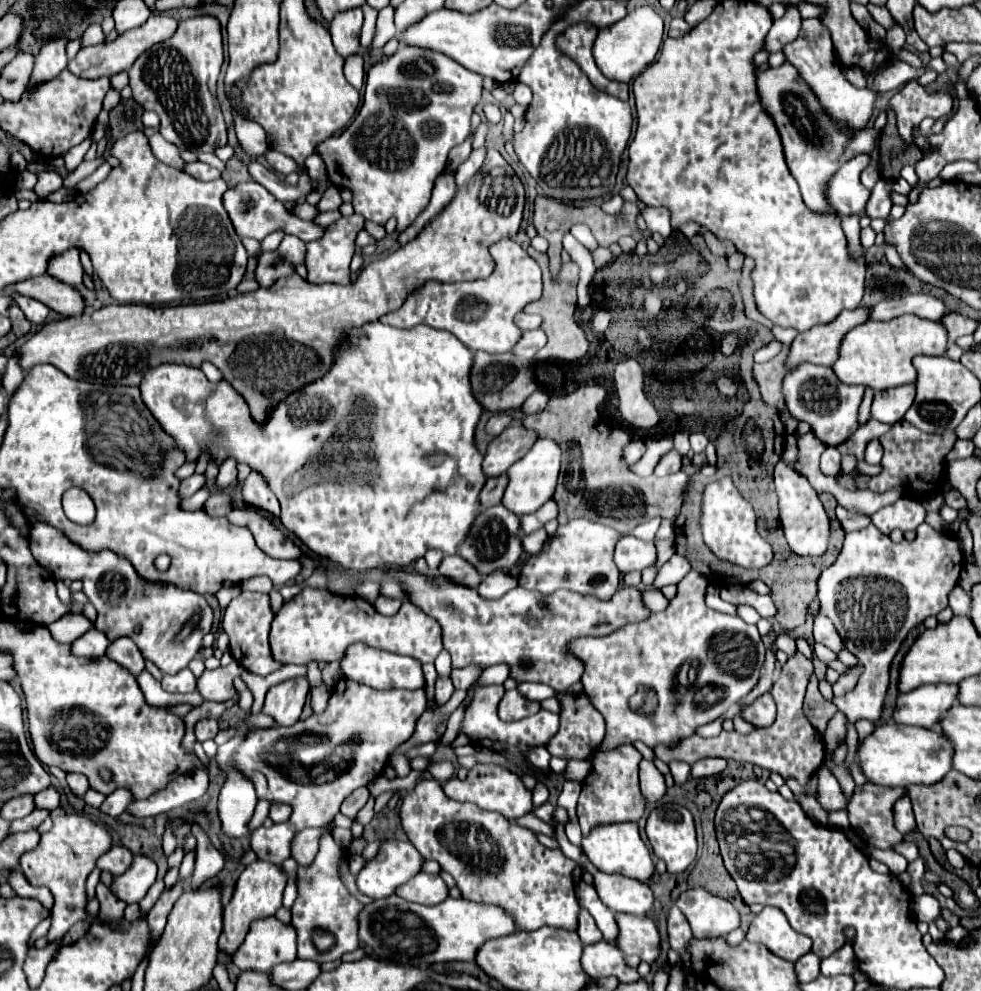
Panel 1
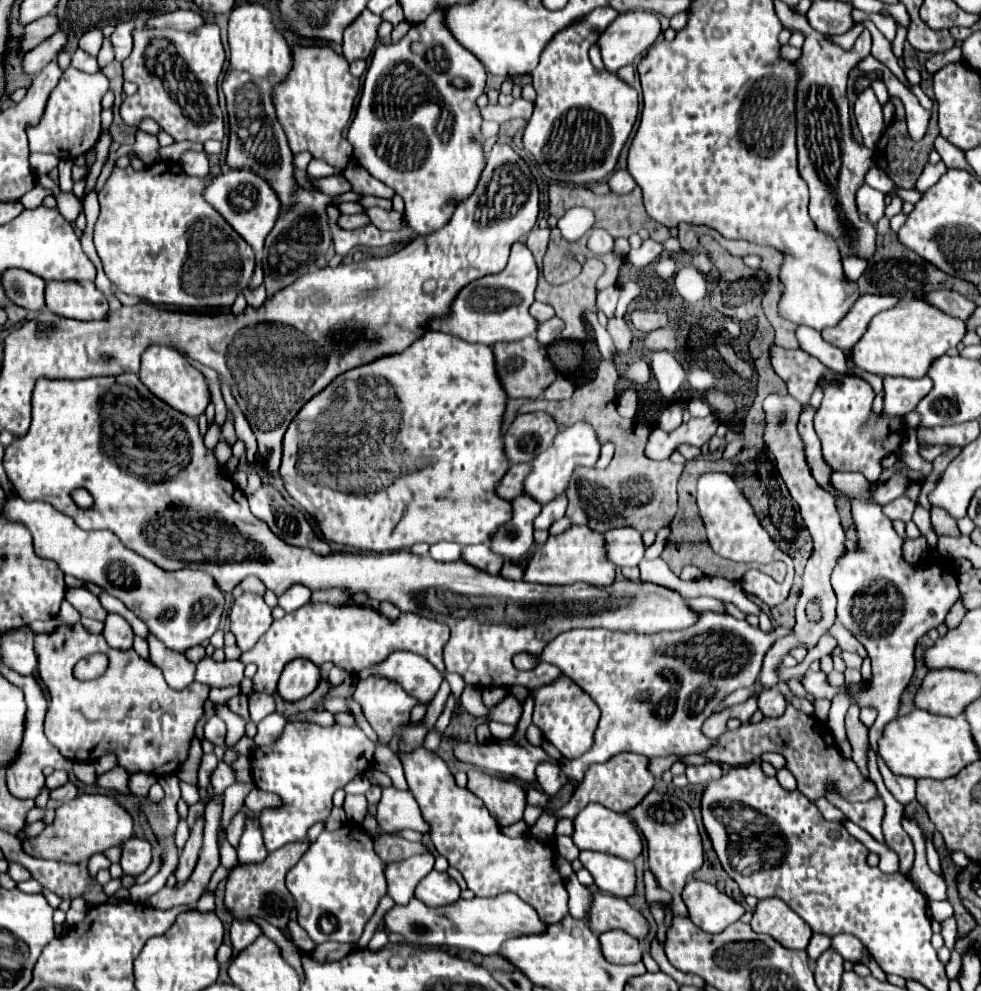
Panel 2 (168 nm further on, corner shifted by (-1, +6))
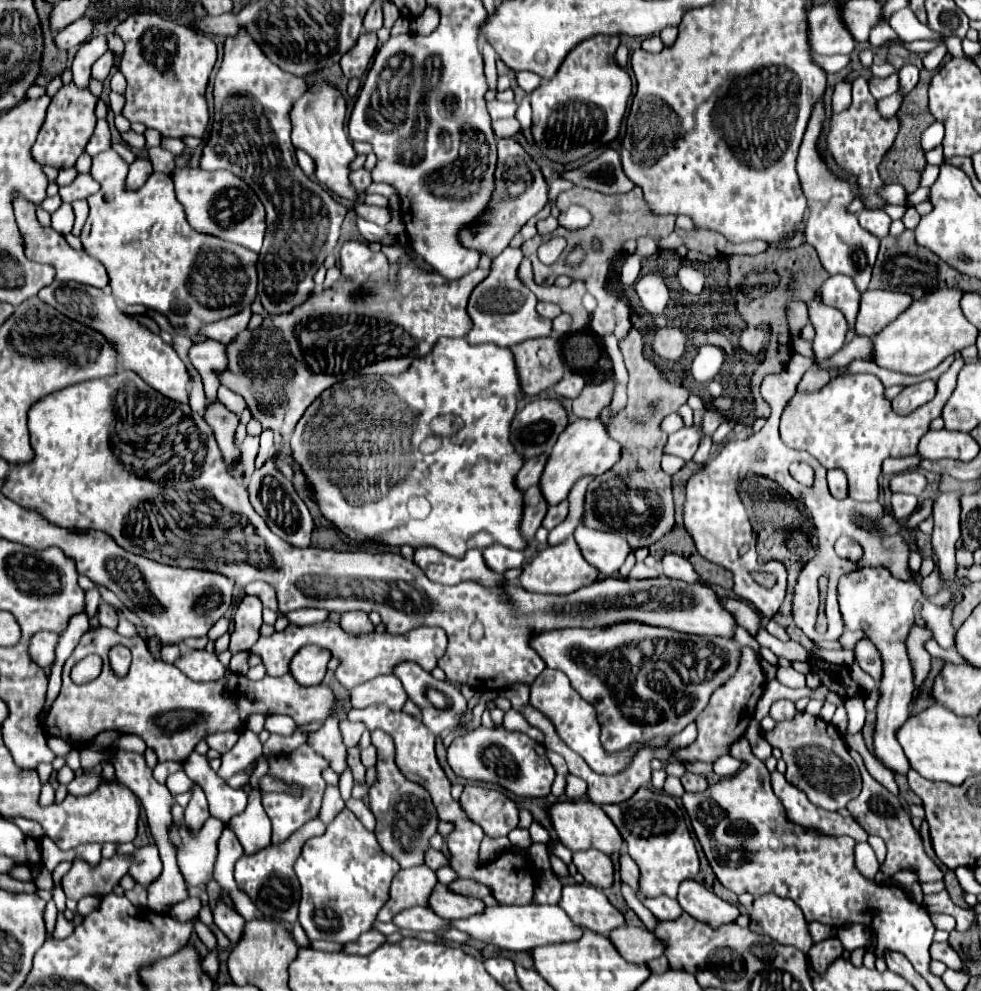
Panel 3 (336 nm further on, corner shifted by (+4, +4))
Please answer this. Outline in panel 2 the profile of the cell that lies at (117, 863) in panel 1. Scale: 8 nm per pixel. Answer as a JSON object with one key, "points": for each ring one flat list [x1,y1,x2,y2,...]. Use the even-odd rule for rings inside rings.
{"points":[[131,837,121,847,123,847,121,867,123,867,125,875,137,877,151,865,151,843,149,841,139,839,139,837]]}

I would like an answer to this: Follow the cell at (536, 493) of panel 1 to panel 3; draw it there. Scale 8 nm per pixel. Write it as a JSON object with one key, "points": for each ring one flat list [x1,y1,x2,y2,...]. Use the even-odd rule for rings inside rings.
{"points":[[576,419,572,421,558,437,556,445,550,451,544,473,540,477,540,491,548,505,558,505,566,499,574,481,582,475,600,475,608,471,620,457,620,445,610,439,604,431,604,425,596,419]]}

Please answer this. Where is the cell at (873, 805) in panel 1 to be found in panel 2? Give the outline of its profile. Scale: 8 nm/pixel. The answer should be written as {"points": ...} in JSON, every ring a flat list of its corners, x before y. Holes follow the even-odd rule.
{"points":[[787,705,787,711,779,719,763,719,761,723,751,723,735,731,727,731,719,739,719,745,707,751,705,755,717,763,747,765,767,751,777,751,787,759,787,769,795,775,797,789,811,801,825,797,827,785,835,785,835,791,851,803,867,801,877,795,875,785,863,779,863,775,851,759,841,755,829,727,823,721,793,709,791,705]]}

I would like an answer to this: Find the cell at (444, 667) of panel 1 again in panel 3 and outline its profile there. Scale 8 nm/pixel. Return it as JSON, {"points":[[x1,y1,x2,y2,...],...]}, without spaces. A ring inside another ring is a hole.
{"points":[[382,729,372,731,372,745,378,749,378,781,370,787,370,811,376,817,376,839,382,849,400,863,402,869,422,865,428,839,436,833,438,825,430,795,420,785,414,785,402,777,394,763,394,741,388,733]]}

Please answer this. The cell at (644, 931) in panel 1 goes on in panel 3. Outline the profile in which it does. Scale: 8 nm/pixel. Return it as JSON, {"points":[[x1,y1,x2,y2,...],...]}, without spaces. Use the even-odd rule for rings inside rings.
{"points":[[586,883,564,885,560,907,574,923,600,935,608,935,612,929,624,925,622,913,606,899,606,895]]}

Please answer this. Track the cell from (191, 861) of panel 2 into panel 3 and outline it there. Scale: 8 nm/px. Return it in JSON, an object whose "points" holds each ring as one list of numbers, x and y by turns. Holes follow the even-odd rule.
{"points":[[194,785,194,795,192,795,192,799,190,799,190,803,188,803,186,811,184,811,184,825,192,833,198,833,208,817,210,817,210,813,208,813,206,797,204,797,202,789,198,785]]}

